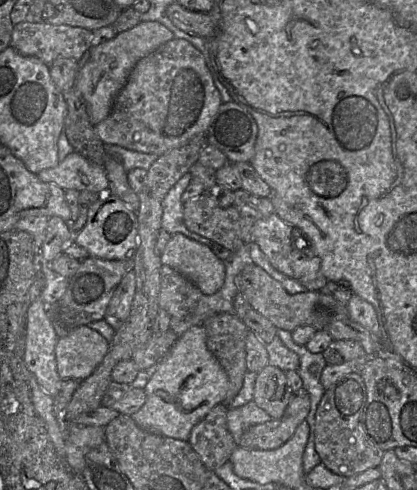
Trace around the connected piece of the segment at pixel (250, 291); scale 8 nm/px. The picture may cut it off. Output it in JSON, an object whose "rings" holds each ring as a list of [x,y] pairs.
{"rings":[[[252,262],[244,266],[241,276],[241,293],[258,313],[278,329],[292,332],[299,326],[308,325],[316,330],[328,332],[334,340],[358,341],[369,356],[383,354],[382,343],[378,336],[351,320],[349,315],[339,315],[323,309],[319,305],[319,291],[289,294],[277,280]]]}

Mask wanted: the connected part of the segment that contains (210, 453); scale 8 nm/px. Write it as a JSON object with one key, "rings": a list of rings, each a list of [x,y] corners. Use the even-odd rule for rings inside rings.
{"rings":[[[220,403],[191,430],[188,443],[204,466],[215,470],[230,460],[237,444],[227,427],[227,404]]]}

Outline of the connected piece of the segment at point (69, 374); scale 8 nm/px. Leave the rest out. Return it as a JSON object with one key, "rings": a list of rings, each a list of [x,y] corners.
{"rings":[[[87,325],[70,330],[55,347],[57,371],[62,379],[88,378],[108,353],[110,342]]]}

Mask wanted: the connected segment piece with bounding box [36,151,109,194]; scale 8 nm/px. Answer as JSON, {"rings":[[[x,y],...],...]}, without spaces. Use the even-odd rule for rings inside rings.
{"rings":[[[75,151],[68,154],[57,166],[36,175],[42,182],[53,183],[63,190],[87,190],[105,194],[109,185],[103,166],[88,161]]]}

